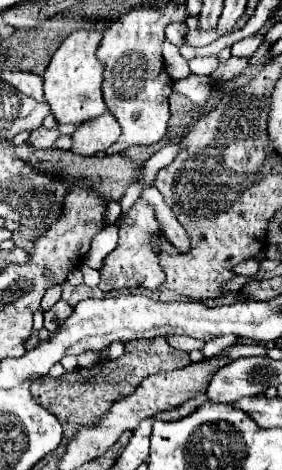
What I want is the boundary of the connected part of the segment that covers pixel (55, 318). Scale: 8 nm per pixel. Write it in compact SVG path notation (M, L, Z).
M59 300L51 310L45 312L45 328L47 328L49 332L57 332L57 328L61 328L61 324L63 324L71 314L73 314L73 308L71 308L67 302Z

